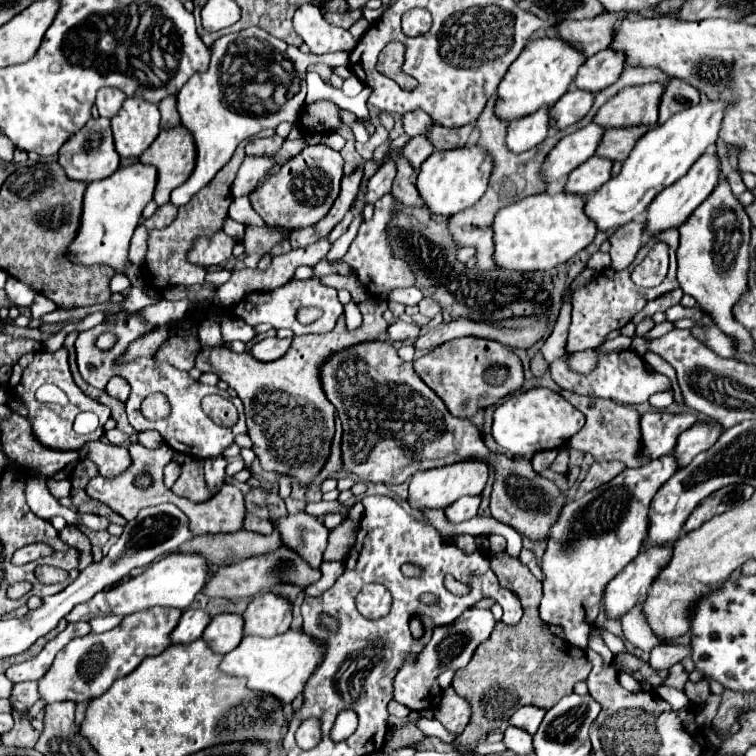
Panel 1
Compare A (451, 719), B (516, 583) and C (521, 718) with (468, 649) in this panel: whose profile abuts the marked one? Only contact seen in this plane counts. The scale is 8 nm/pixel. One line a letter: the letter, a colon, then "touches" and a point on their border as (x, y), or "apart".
A: touches (442, 701)
B: touches (477, 647)
C: apart

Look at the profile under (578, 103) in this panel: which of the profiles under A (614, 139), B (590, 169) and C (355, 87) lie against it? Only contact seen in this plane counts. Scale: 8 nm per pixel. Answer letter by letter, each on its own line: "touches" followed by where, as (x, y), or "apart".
A: apart
B: apart
C: apart

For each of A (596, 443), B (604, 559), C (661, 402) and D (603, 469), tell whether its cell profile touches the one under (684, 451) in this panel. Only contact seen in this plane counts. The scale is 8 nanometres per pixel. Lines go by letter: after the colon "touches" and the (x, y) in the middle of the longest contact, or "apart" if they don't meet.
A: apart
B: touches (676, 459)
C: apart
D: apart

